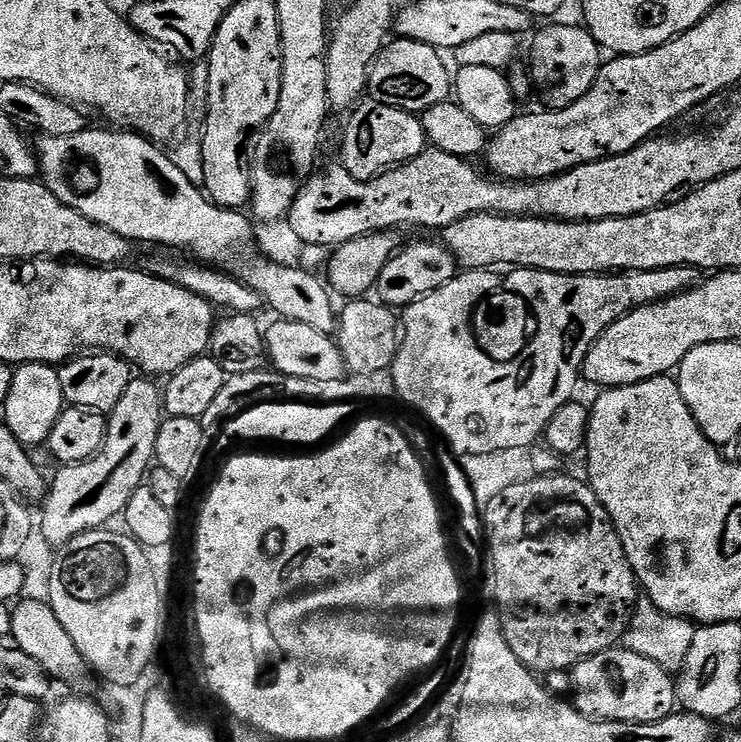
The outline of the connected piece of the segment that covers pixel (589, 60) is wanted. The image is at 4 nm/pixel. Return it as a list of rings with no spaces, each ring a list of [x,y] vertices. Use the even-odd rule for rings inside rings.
[[[556,22],[545,23],[548,25],[533,38],[532,45],[528,48],[528,64],[526,63],[535,91],[540,91],[540,96],[544,99],[543,107],[548,110],[565,108],[585,96],[598,78],[602,63],[600,43],[588,33],[587,27],[579,23],[552,23]]]

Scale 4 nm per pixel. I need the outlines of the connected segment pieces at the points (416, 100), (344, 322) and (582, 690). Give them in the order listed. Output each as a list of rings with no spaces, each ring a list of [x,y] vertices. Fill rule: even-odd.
[[[396,38],[385,43],[368,69],[367,95],[380,104],[413,114],[423,114],[430,106],[445,103],[453,95],[454,76],[440,56],[437,49],[417,40]]]
[[[352,298],[338,312],[338,327],[334,339],[339,344],[341,356],[349,373],[372,376],[375,372],[387,373],[392,367],[396,350],[400,346],[401,329],[393,309],[372,298]]]
[[[623,646],[608,648],[576,665],[571,674],[576,709],[593,720],[658,723],[677,711],[673,673],[662,670],[658,662],[642,652],[631,652]]]

